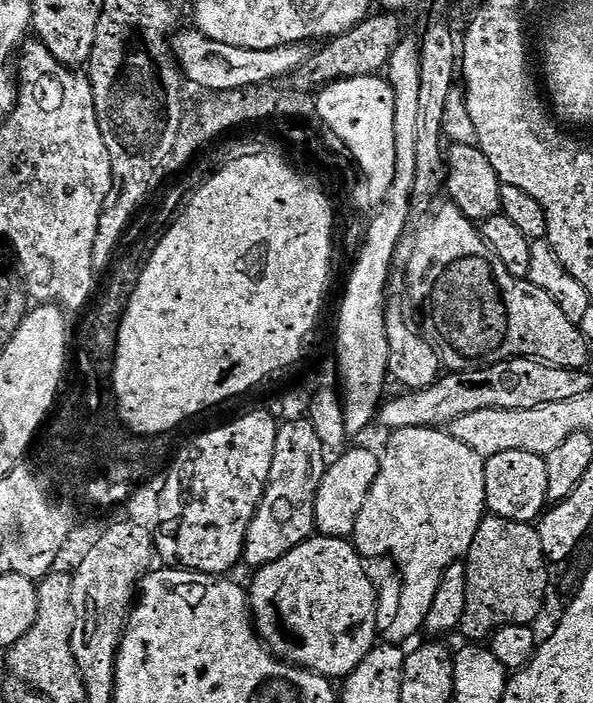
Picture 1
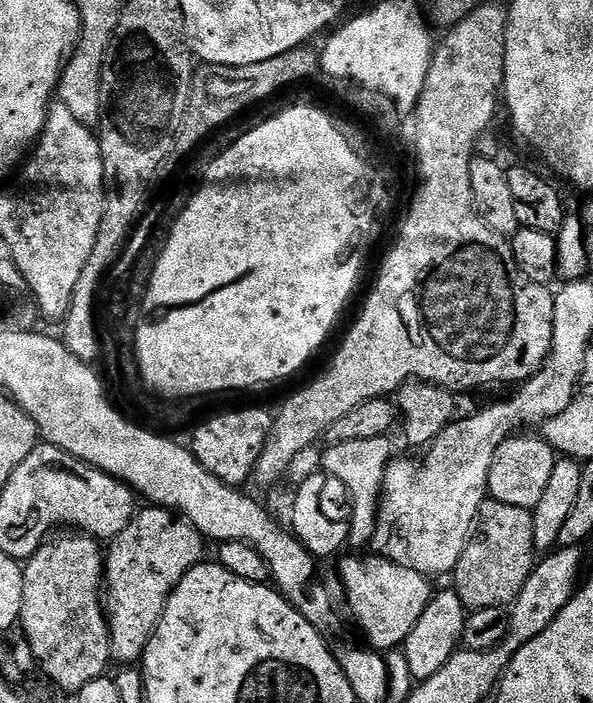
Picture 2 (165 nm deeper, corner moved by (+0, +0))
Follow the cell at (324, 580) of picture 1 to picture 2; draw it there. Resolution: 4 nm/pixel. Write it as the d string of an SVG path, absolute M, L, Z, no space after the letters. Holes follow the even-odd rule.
M372 554L369 560L344 560L340 564L340 580L344 583L344 592L348 595L348 604L356 615L362 631L368 635L367 643L376 650L396 650L403 645L404 640L418 626L418 618L431 603L434 588L431 588L429 577L414 571L407 564L395 564L388 557Z

